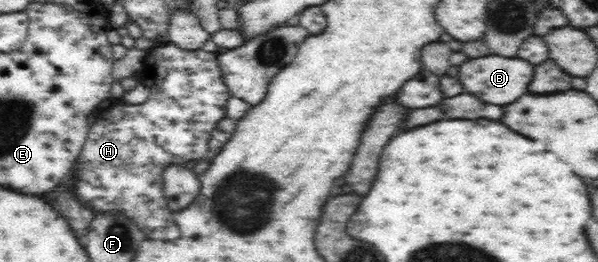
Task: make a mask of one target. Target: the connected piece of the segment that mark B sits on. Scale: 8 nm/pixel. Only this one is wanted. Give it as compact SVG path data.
M484 56L484 58L474 58L474 60L464 62L460 66L458 80L466 88L466 92L476 94L482 102L502 106L502 104L516 102L522 94L526 94L532 76L534 76L534 66L526 60L502 58L502 56Z

